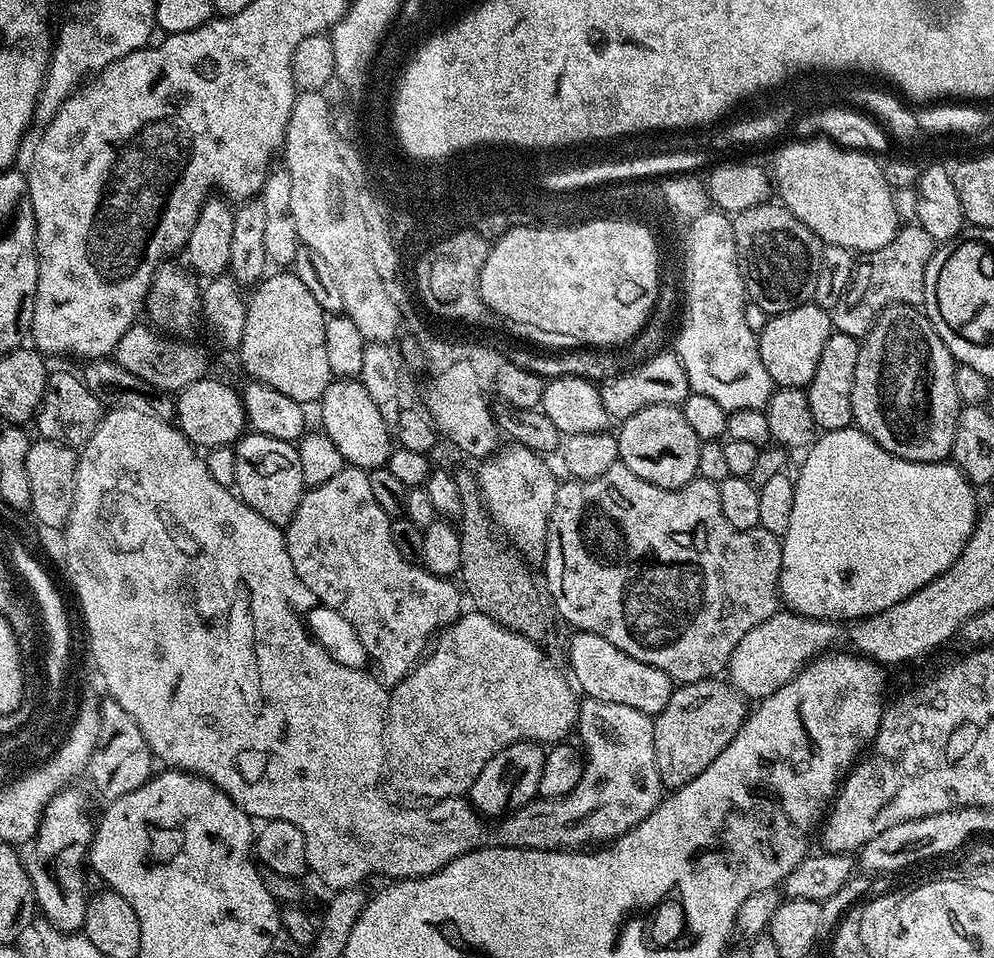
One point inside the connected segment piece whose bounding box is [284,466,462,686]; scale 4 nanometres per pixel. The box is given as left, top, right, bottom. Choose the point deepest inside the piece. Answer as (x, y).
(339, 539)

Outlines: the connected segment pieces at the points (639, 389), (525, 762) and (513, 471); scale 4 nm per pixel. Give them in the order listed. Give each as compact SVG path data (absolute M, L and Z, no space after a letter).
M661 350L643 364L637 364L629 369L629 372L617 371L616 375L599 385L602 406L606 406L606 414L613 421L626 420L644 407L663 404L683 405L685 398L690 395L686 370L675 351Z
M519 740L516 744L506 746L501 752L494 754L490 762L482 766L482 774L474 778L471 788L466 793L473 809L481 817L499 818L537 799L538 778L542 778L544 753L545 749L539 743Z
M516 444L508 447L512 448L501 449L479 463L477 484L488 515L497 529L512 539L517 549L539 551L548 533L558 480L537 453Z

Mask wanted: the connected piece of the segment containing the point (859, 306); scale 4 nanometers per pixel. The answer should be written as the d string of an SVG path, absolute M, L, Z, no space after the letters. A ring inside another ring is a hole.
M908 222L898 229L890 242L886 242L886 246L863 253L855 261L852 281L842 298L838 298L838 306L830 309L833 329L862 338L872 329L882 310L886 310L891 304L923 305L926 266L930 266L930 258L937 247L937 241L932 240L920 224Z

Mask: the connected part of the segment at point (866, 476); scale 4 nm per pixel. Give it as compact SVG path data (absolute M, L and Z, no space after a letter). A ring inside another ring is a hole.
M855 426L843 428L842 430L834 430L831 434L821 435L819 439L807 449L807 452L808 457L805 458L804 465L800 468L800 473L795 473L794 476L794 483L796 485L796 489L794 490L794 511L790 513L790 526L785 530L780 545L780 549L782 550L782 570L780 571L780 591L778 596L782 601L783 607L787 609L787 611L797 612L799 616L809 616L815 620L830 620L833 622L845 622L844 620L848 620L847 622L855 622L864 619L866 616L873 616L882 610L886 610L890 606L894 606L898 602L902 602L906 598L910 598L910 594L914 594L919 588L926 586L934 578L938 578L957 558L960 557L962 550L966 546L966 542L972 537L972 532L976 528L978 519L978 507L976 508L977 489L966 479L966 477L964 477L963 472L956 467L955 463L941 462L935 464L934 462L910 462L909 460L898 458L889 452L881 452L878 442L874 442L865 434L865 432L861 432L860 429Z

